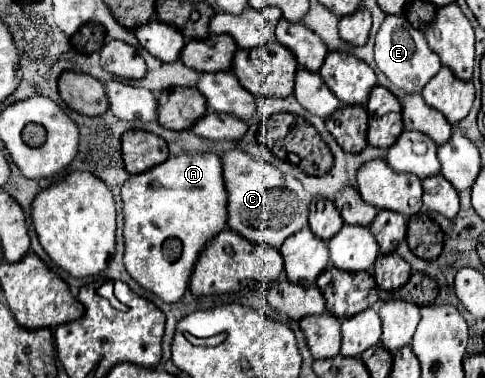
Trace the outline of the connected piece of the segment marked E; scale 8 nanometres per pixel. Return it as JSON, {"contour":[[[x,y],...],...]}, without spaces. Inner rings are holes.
{"contour":[[[386,16],[378,34],[376,34],[376,66],[388,76],[392,84],[402,88],[404,92],[422,92],[424,84],[440,70],[440,60],[430,52],[426,38],[422,32],[412,28],[404,16]]]}

